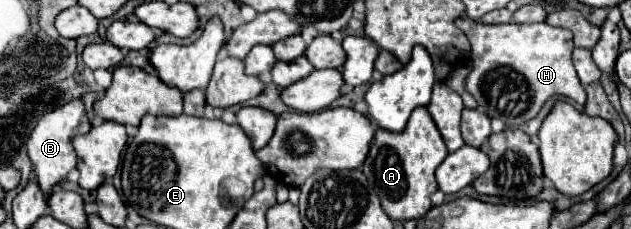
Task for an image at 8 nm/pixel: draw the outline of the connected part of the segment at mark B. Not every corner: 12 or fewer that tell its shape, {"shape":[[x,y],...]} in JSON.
{"shape":[[81,100],[45,114],[27,140],[45,196],[77,168],[73,136],[91,122]]}

